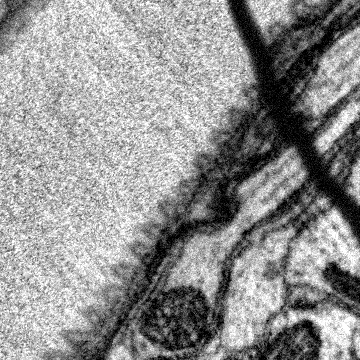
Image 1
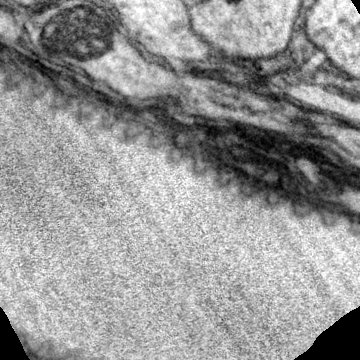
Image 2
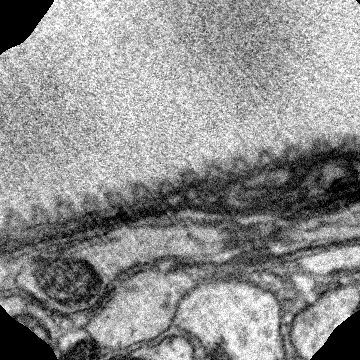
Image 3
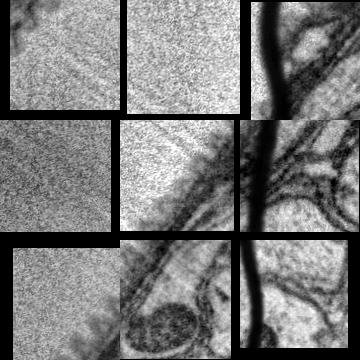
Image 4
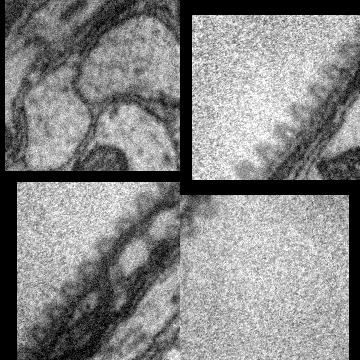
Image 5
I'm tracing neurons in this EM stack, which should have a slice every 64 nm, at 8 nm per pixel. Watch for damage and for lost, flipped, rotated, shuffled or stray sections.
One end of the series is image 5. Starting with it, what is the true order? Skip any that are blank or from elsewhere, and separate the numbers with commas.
5, 4, 3, 2, 1

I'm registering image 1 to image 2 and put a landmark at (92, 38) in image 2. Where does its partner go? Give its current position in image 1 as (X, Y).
(188, 308)

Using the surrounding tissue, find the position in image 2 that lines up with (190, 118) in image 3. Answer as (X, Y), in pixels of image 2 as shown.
(168, 213)

